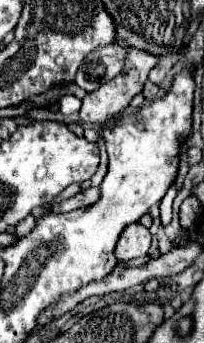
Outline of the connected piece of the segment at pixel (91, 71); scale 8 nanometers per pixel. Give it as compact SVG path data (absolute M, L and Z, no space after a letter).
M117 43L93 49L89 55L85 55L85 59L75 75L75 83L81 89L85 89L87 93L95 91L99 85L107 83L123 69L125 51L127 51L127 47L121 47Z

